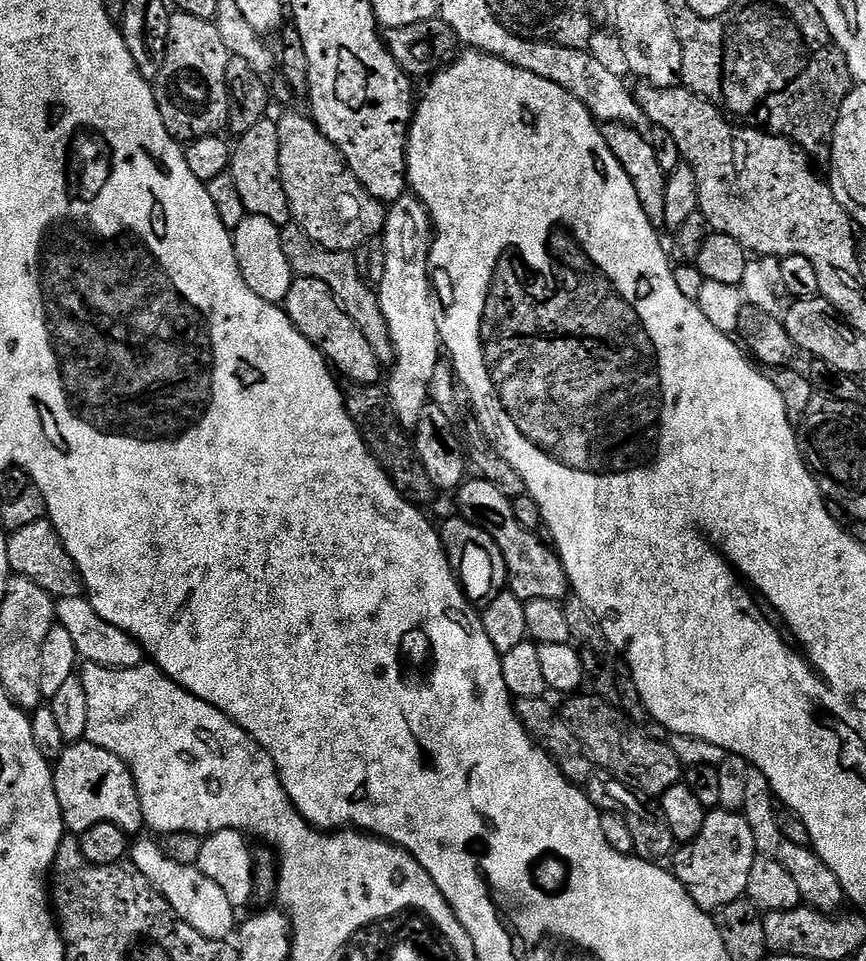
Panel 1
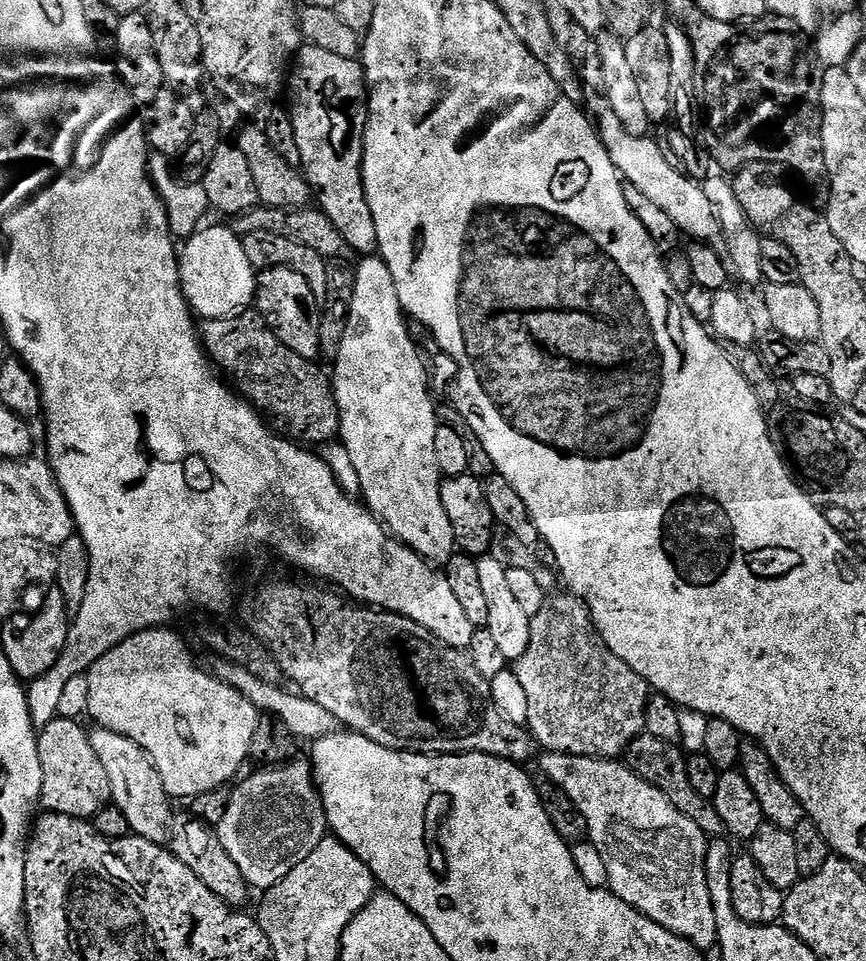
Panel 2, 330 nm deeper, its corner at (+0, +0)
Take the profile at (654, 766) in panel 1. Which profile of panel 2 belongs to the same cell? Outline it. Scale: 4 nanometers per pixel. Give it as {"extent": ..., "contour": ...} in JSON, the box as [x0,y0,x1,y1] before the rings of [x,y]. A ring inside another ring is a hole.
{"extent":[626,734,725,838],"contour":[[[647,734],[639,736],[628,747],[626,763],[630,771],[638,774],[638,778],[662,790],[662,794],[666,794],[666,798],[670,798],[670,802],[674,802],[674,806],[682,810],[682,814],[686,814],[686,818],[690,818],[690,822],[694,822],[694,826],[698,826],[698,830],[702,830],[709,838],[720,838],[725,835],[724,823],[722,818],[718,818],[718,810],[712,805],[712,801],[704,800],[702,794],[698,794],[698,790],[690,786],[688,761],[685,753],[676,744],[667,744]]]}

